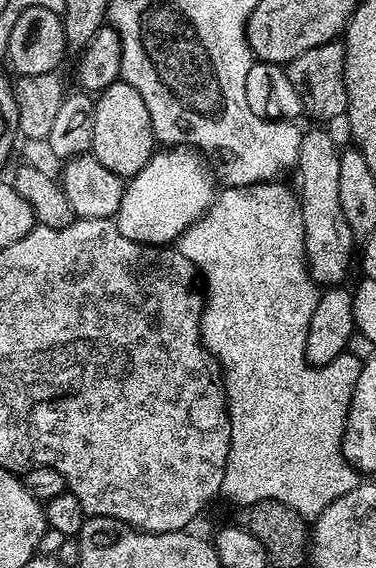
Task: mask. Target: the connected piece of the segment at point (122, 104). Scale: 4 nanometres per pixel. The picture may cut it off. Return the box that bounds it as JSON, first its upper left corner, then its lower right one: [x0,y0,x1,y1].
[90,82,156,178]

